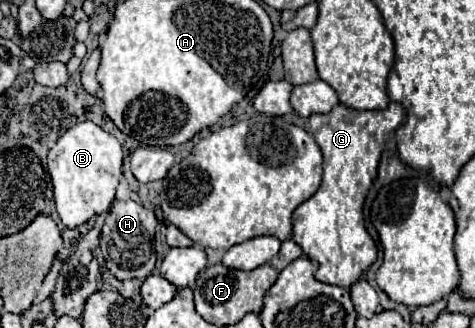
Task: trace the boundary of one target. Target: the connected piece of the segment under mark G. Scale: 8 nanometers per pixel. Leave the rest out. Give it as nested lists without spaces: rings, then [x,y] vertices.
[[[339,103],[329,113],[307,119],[305,127],[309,127],[309,133],[323,153],[323,181],[317,193],[295,209],[293,235],[281,243],[281,251],[271,259],[277,271],[305,253],[317,263],[315,277],[319,281],[351,287],[377,259],[377,245],[365,229],[363,203],[377,175],[385,141],[389,133],[401,125],[403,117],[405,109],[401,103],[389,103],[387,109],[381,111],[359,111]]]

